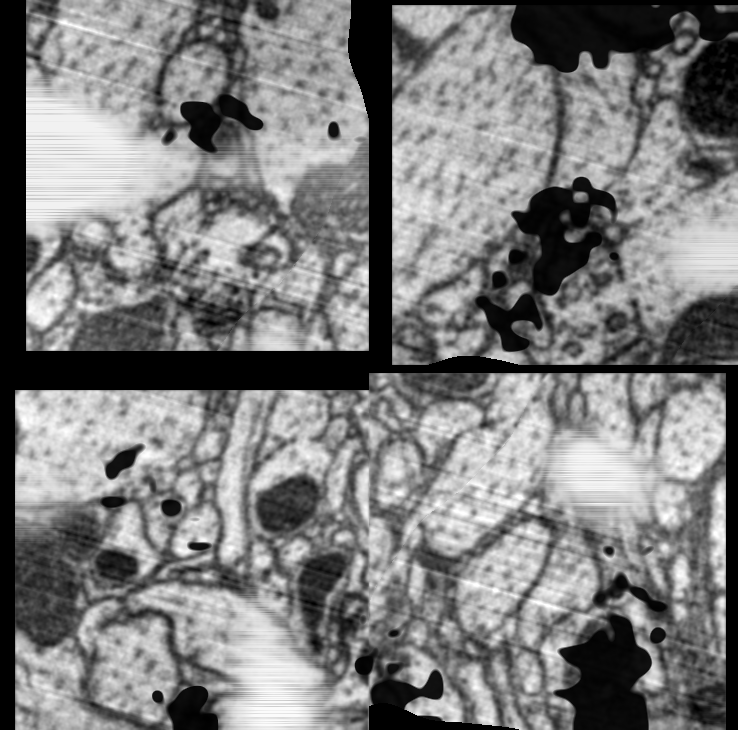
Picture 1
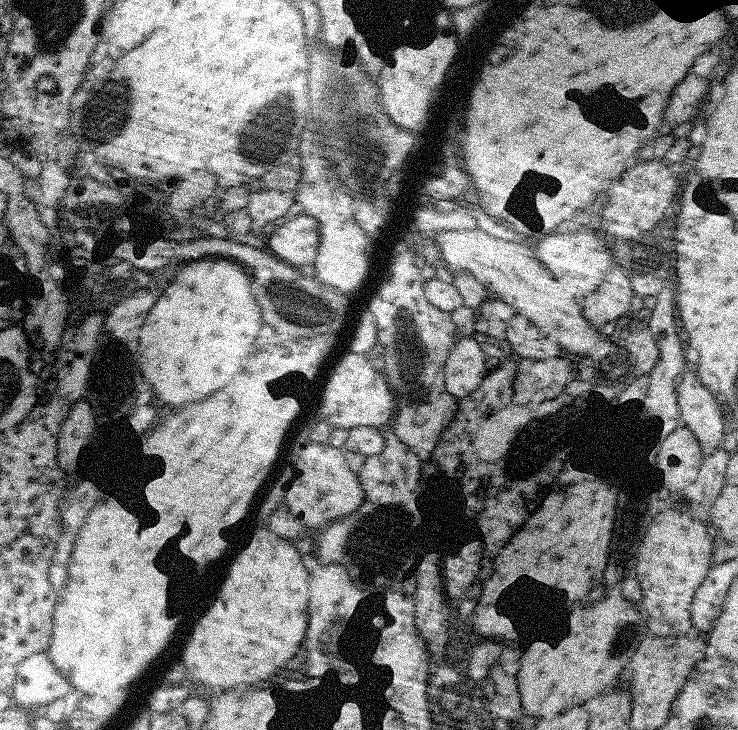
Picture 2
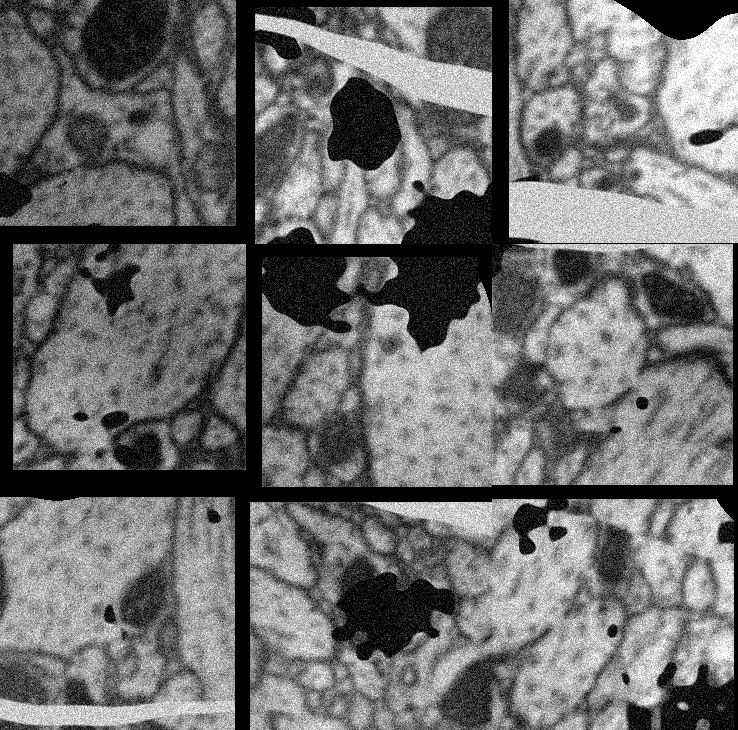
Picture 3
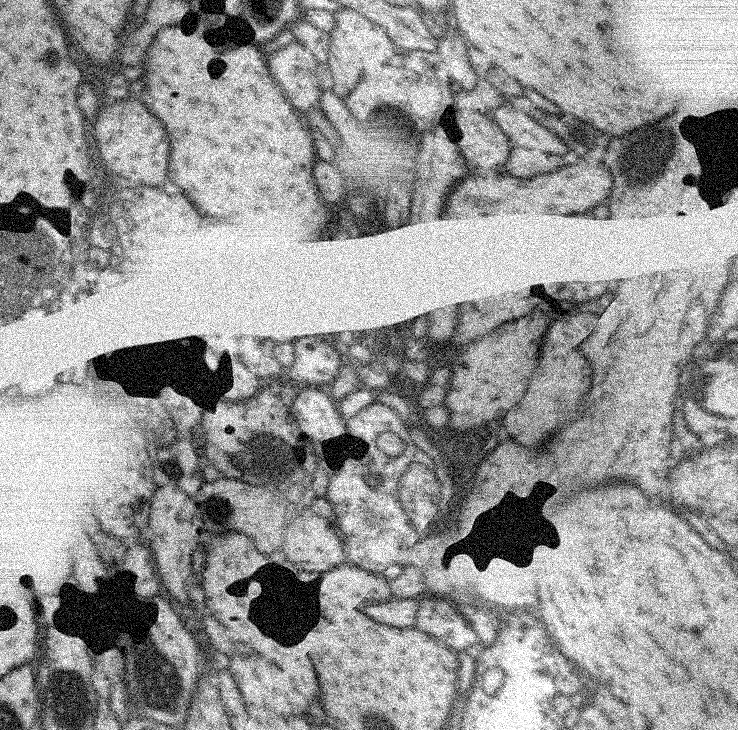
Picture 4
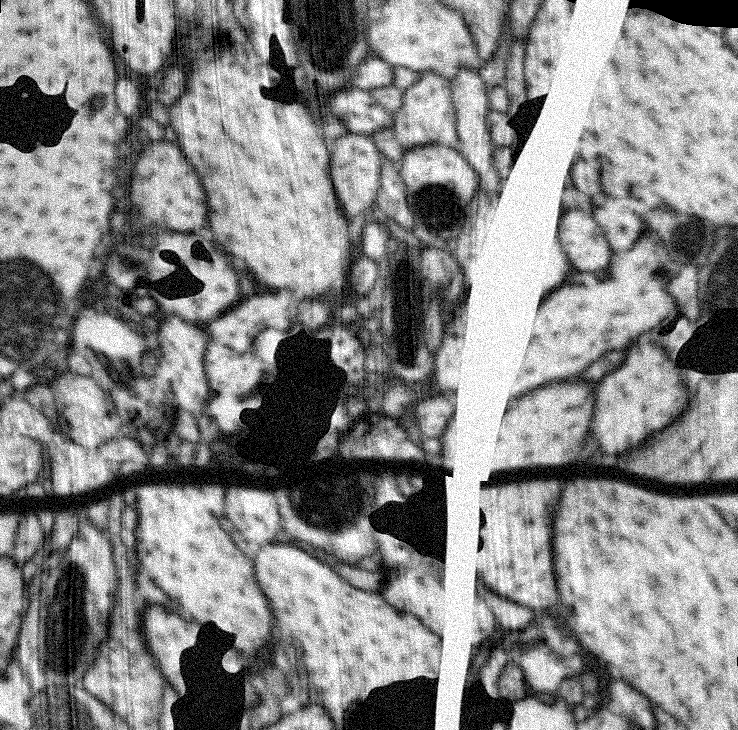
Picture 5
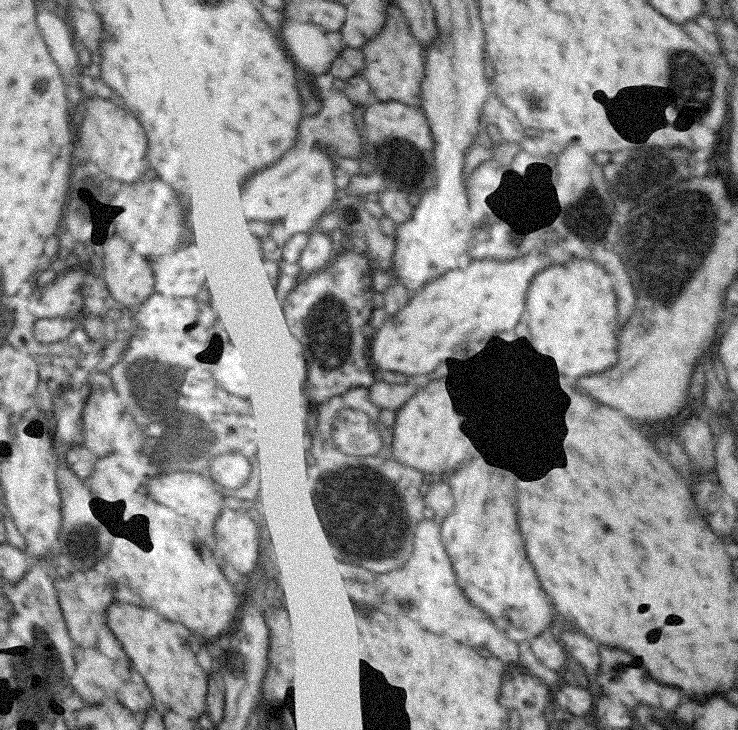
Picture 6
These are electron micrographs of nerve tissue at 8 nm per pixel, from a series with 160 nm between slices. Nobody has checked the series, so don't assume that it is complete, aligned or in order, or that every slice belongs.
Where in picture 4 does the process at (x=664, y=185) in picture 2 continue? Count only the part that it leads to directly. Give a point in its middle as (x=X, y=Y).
(x=132, y=143)

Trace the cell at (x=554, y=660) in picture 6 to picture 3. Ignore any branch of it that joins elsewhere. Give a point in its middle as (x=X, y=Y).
(x=219, y=434)

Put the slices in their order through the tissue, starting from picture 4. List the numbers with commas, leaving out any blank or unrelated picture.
4, 5, 1, 6, 3, 2

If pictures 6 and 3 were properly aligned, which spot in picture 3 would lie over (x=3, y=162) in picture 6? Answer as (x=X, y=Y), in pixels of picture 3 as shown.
(x=417, y=412)

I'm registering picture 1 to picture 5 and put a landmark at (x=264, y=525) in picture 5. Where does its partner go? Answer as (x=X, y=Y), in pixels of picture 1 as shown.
(x=381, y=494)

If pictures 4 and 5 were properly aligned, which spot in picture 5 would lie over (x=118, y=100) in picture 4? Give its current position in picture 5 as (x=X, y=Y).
(x=169, y=146)

